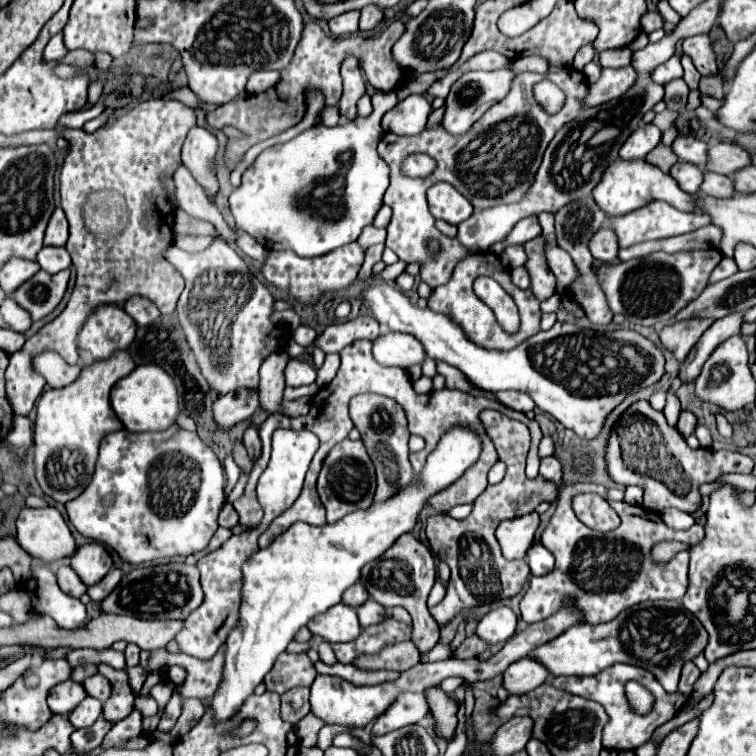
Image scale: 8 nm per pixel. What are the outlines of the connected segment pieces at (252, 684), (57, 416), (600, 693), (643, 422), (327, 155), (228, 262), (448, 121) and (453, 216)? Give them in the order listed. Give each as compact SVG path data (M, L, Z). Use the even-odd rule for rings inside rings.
M456 426L448 430L428 456L420 480L414 480L390 502L374 502L368 510L358 510L336 524L312 526L296 522L282 532L268 548L254 552L242 566L242 602L238 624L224 642L222 680L208 702L214 724L234 718L246 698L272 670L276 658L294 640L296 632L314 616L342 602L342 594L360 580L360 570L380 558L398 536L410 532L426 500L456 482L480 456L480 440L472 430Z
M114 354L104 362L94 362L86 366L76 382L60 390L46 390L38 400L38 416L34 422L34 464L36 480L46 496L56 502L70 502L78 498L94 476L94 464L98 460L98 446L102 438L110 432L122 430L122 422L110 406L112 386L134 370L132 358L124 354Z
M686 662L684 668L682 668L682 676L680 676L680 686L678 686L678 692L672 696L668 694L660 684L658 680L644 668L638 668L638 666L630 666L630 664L616 664L616 666L610 666L608 670L596 674L596 676L556 676L552 680L552 686L554 688L560 688L560 690L566 690L570 694L576 694L576 696L582 696L582 698L588 698L588 700L594 700L598 704L604 706L606 714L608 714L608 724L604 726L604 736L602 736L602 746L608 748L608 750L636 750L638 746L642 746L644 742L648 742L654 734L654 730L662 724L666 724L668 720L672 720L676 716L676 712L686 706L692 690L694 690L694 684L696 680L700 678L700 670L696 668L694 662ZM628 680L638 680L640 684L644 684L654 696L656 696L656 704L654 704L654 710L652 714L648 716L638 716L632 712L626 696L624 696L624 682Z
M638 400L634 402L612 426L610 438L604 448L606 472L608 476L624 486L636 484L644 490L644 508L652 512L660 512L662 508L678 508L682 512L696 512L702 498L698 494L698 486L704 482L714 482L720 474L728 472L752 472L752 460L740 452L730 450L710 450L698 448L692 450L678 428L670 426L662 412L654 410L650 402Z
M378 90L372 94L374 112L368 118L354 118L348 124L334 126L334 128L320 124L320 126L304 130L302 134L298 134L290 142L266 148L256 158L256 162L244 172L242 184L230 194L230 208L234 214L236 226L242 228L244 232L248 232L262 246L264 244L276 244L278 248L292 250L302 258L328 254L336 248L342 248L350 242L356 242L358 236L362 234L362 230L372 224L376 212L382 206L382 196L388 188L388 164L380 158L380 154L376 152L376 146L384 134L380 120L396 104L398 104L396 92L380 92ZM328 178L336 178L342 184L342 200L340 202L344 204L344 214L338 220L330 220L330 218L324 218L318 214L310 214L308 210L298 206L298 200L312 192L314 182L328 180Z
M214 232L212 244L204 252L190 254L172 244L164 252L164 258L186 280L176 312L204 378L220 394L228 394L240 386L258 388L260 364L274 352L272 348L284 346L290 336L286 328L270 322L274 298L268 288L250 274L238 252L218 232Z
M466 72L462 74L450 88L450 94L446 98L446 112L442 118L442 126L448 134L466 134L472 124L496 102L500 102L500 98L504 98L504 94L508 94L510 90L510 82L514 80L514 74L492 74L492 72Z
M438 182L428 190L430 212L438 220L446 220L448 224L460 224L462 220L472 216L472 204L446 182Z

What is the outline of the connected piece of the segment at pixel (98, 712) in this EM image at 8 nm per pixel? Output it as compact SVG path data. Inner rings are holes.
M84 698L84 702L70 714L70 722L74 728L88 728L102 716L102 702L96 698Z

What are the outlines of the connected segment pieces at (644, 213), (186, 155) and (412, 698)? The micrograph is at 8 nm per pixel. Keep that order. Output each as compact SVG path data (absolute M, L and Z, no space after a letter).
M658 200L640 210L634 210L632 214L626 214L624 218L610 220L610 226L614 228L622 248L628 248L646 240L686 234L708 224L710 224L708 214L684 214L672 208L670 204L658 202Z
M194 126L188 132L188 138L182 146L182 162L210 196L216 196L218 192L216 174L208 170L208 162L212 162L216 154L218 154L218 138L208 128Z
M402 692L386 708L386 712L382 712L376 718L372 726L372 734L384 736L404 724L416 724L428 714L430 714L430 706L428 706L428 698L424 692Z

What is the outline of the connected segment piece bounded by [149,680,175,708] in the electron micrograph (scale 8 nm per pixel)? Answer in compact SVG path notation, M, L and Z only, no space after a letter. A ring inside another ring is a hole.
M163 680L160 685L156 687L156 689L151 689L149 691L149 695L154 697L160 708L164 708L169 699L172 696L175 685L168 680Z

